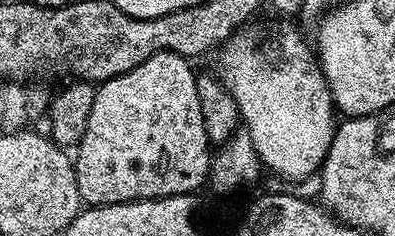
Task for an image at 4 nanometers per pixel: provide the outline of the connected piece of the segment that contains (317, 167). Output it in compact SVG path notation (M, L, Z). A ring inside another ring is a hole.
M273 27L266 33L265 39L257 40L253 35L241 35L245 33L234 34L220 48L221 53L221 71L219 70L219 78L225 84L231 97L237 106L237 113L240 122L243 124L244 130L248 131L251 141L255 145L255 153L261 159L262 168L266 172L274 171L277 175L282 175L285 179L305 179L308 175L316 176L320 172L324 161L325 154L329 152L329 146L333 144L333 133L335 130L335 104L333 102L333 94L329 91L329 82L325 79L325 75L321 72L321 68L315 58L314 52L309 51L305 45L304 39L300 33L293 27Z

